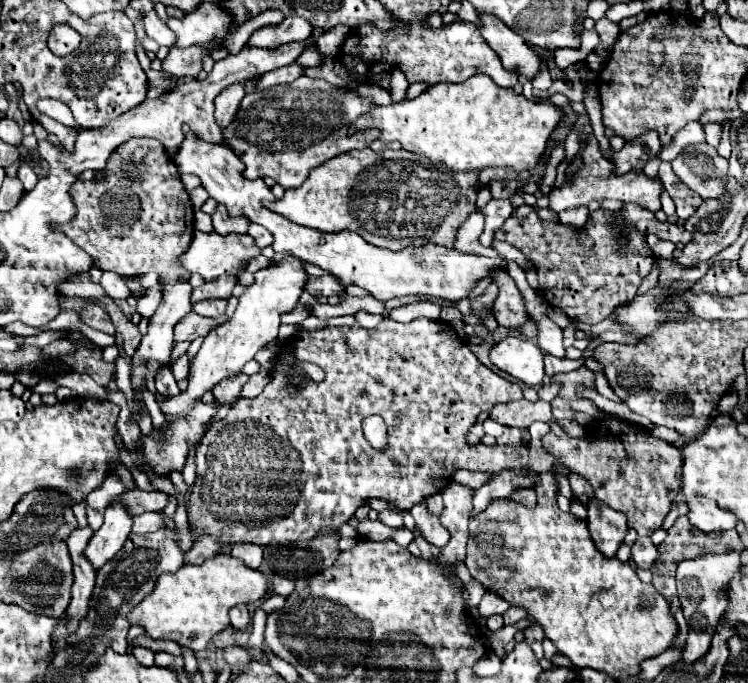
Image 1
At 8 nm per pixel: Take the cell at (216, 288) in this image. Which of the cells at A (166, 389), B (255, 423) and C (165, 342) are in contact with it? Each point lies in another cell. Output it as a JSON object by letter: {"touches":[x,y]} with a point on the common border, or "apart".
{"A":"apart","B":"apart","C":{"touches":[191,296]}}

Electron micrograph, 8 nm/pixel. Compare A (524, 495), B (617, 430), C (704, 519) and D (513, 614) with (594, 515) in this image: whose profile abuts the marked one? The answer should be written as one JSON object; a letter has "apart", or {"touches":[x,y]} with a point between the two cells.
{"A":"apart","B":{"touches":[614,509]},"C":"apart","D":"apart"}

